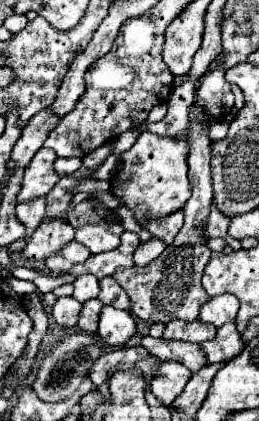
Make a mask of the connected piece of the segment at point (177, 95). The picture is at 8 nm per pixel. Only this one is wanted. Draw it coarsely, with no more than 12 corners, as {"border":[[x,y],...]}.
{"border":[[194,83],[174,87],[168,113],[148,129],[180,139],[188,131]]}

